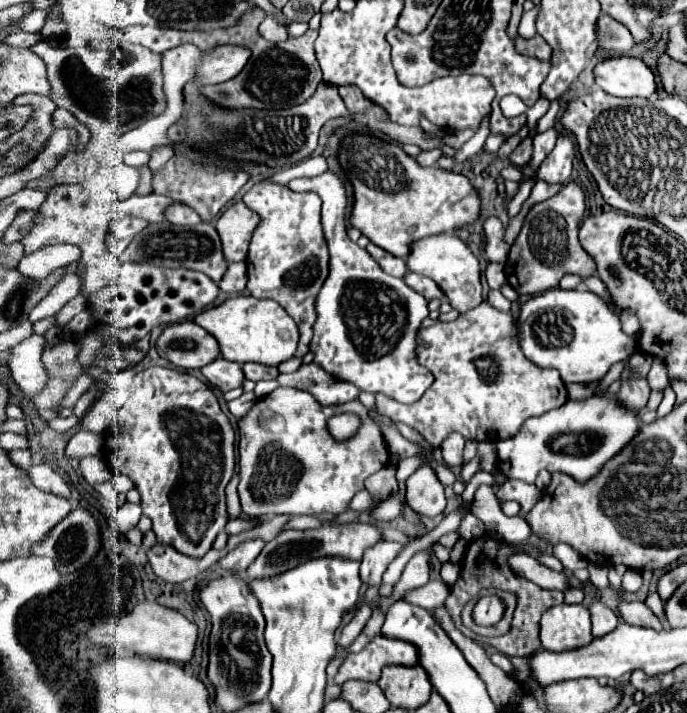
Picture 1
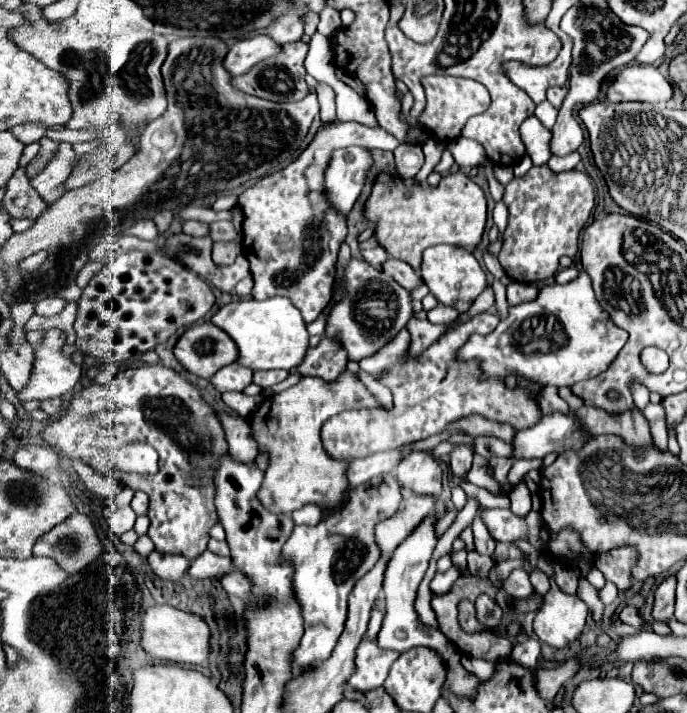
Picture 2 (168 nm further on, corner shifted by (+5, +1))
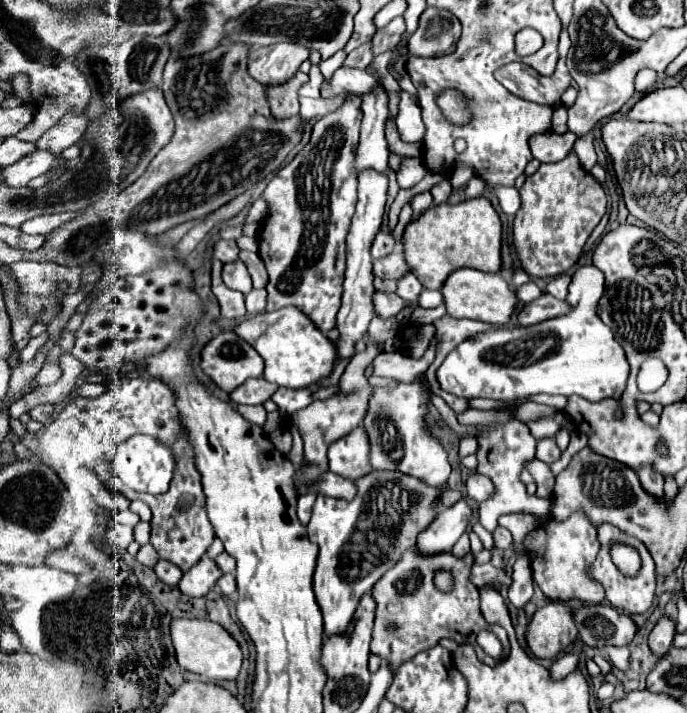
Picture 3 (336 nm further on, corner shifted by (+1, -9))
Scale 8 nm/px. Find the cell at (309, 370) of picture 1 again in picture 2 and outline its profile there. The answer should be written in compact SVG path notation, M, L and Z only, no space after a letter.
M323 338L317 348L311 348L305 354L305 360L301 362L301 368L293 368L291 374L317 376L325 382L333 382L345 370L347 370L345 350L335 340Z

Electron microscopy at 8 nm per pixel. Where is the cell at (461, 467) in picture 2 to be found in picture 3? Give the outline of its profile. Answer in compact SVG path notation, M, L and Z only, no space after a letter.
M471 474L467 478L467 496L475 502L485 502L485 498L493 496L493 482L481 474Z

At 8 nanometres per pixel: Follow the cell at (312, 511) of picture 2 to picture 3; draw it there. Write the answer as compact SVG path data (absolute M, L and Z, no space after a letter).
M305 494L305 498L299 498L299 504L297 504L297 514L299 514L299 520L301 524L307 524L309 518L311 518L311 508L315 504L315 494Z

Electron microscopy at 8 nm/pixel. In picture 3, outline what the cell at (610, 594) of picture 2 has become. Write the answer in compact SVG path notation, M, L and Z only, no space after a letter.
M549 602L539 608L525 630L527 648L535 658L555 658L577 638L571 608L563 602Z

